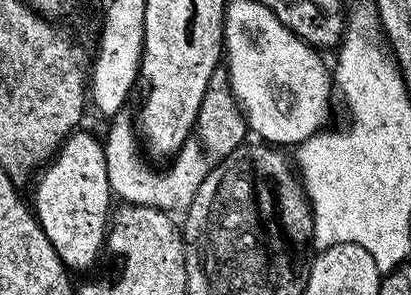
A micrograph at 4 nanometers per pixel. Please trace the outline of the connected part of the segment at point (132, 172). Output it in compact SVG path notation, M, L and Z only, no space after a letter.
M133 123L126 127L115 127L108 124L104 136L105 164L110 192L122 202L141 204L144 207L155 207L166 213L178 213L188 210L193 195L198 191L199 185L205 176L203 165L199 165L203 159L200 148L193 143L187 143L172 158L172 165L163 173L156 173L145 162L141 161L137 153L137 131Z

